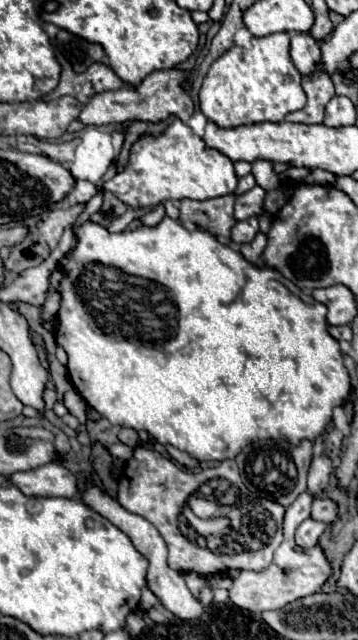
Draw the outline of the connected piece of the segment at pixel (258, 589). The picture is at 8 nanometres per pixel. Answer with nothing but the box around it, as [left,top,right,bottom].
[229,494,331,612]

